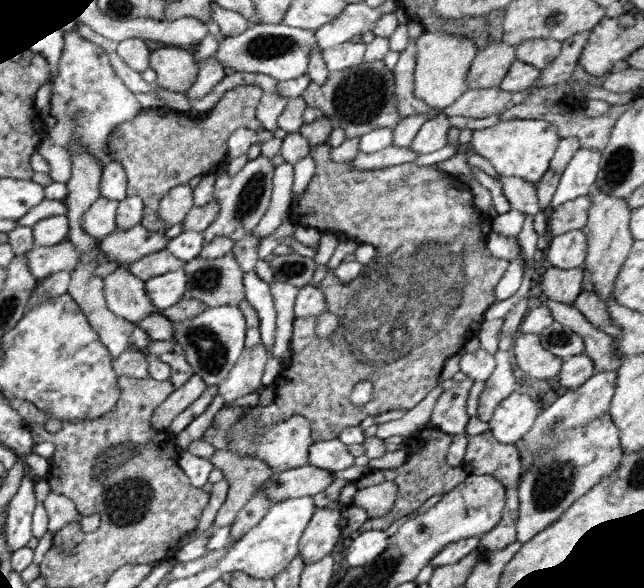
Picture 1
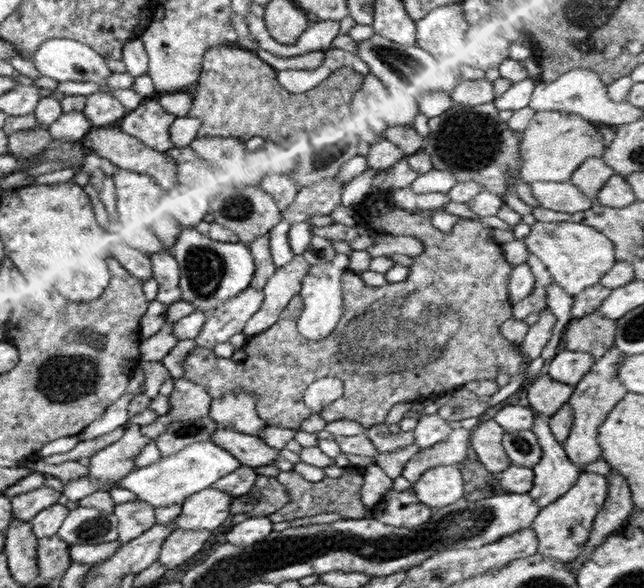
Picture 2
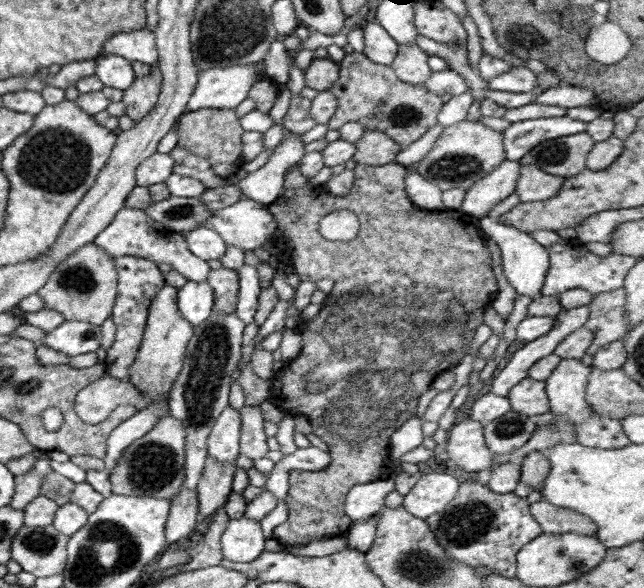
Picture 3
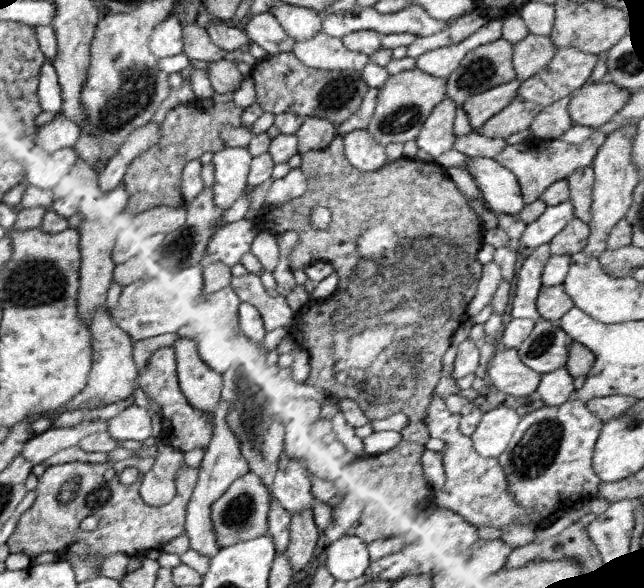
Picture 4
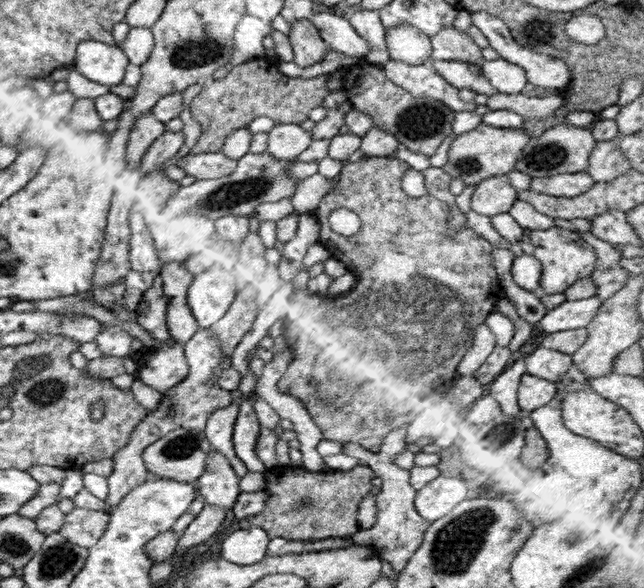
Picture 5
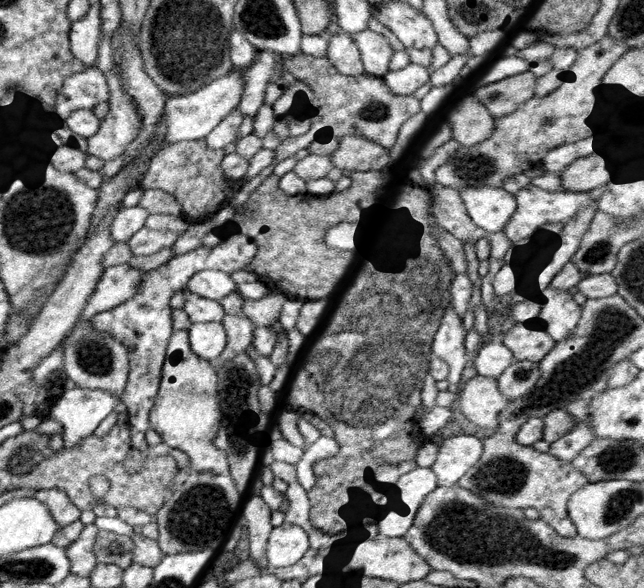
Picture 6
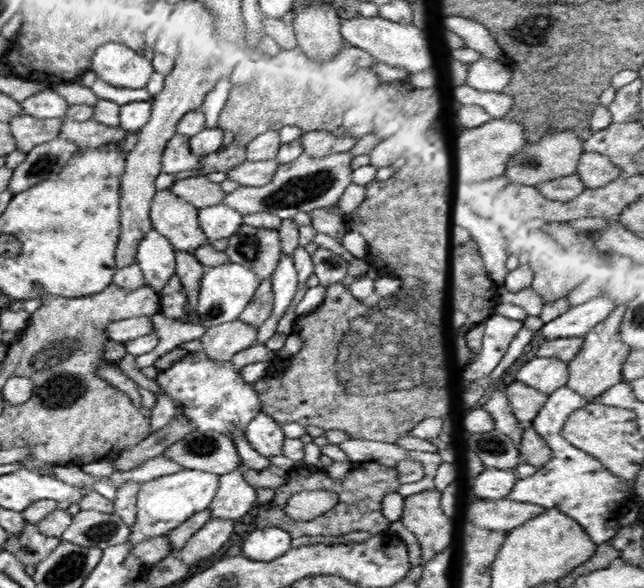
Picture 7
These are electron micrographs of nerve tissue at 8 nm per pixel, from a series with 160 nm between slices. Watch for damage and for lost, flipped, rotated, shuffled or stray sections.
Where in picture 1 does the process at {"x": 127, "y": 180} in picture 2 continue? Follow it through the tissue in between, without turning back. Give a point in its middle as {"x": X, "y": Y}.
{"x": 125, "y": 293}

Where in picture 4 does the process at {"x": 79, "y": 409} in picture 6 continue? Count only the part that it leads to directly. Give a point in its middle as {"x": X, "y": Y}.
{"x": 135, "y": 423}

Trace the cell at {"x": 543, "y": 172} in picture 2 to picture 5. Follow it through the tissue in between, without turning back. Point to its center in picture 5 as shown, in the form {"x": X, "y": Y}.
{"x": 489, "y": 152}

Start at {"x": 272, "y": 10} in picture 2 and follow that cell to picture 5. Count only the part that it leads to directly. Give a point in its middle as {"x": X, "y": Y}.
{"x": 308, "y": 48}

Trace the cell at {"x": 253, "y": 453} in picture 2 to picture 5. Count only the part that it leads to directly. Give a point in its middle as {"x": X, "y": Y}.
{"x": 180, "y": 456}

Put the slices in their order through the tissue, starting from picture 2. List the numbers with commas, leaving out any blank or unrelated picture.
2, 1, 7, 5, 4, 3, 6

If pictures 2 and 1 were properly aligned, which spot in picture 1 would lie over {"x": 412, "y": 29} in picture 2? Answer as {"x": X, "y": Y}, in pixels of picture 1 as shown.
{"x": 281, "y": 10}

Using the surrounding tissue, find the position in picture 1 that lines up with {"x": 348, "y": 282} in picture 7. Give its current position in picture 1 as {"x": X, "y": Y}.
{"x": 318, "y": 278}

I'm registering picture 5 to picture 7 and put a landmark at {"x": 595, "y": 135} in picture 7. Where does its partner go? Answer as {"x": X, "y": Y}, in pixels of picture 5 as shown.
{"x": 609, "y": 135}

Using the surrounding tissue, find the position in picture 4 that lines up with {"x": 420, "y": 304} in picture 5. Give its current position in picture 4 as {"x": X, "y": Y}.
{"x": 418, "y": 262}

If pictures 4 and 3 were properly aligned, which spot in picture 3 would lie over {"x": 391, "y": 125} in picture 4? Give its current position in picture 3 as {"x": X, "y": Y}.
{"x": 454, "y": 171}

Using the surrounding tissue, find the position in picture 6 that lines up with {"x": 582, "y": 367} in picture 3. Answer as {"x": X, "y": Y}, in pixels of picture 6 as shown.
{"x": 580, "y": 301}

